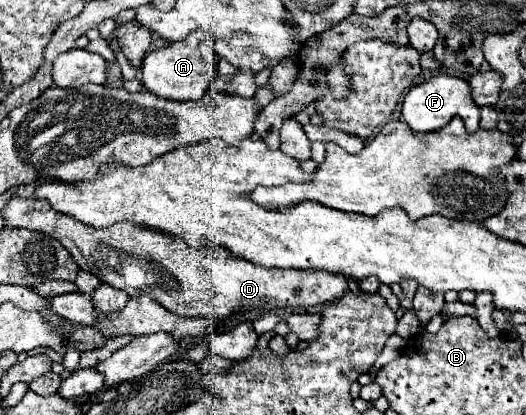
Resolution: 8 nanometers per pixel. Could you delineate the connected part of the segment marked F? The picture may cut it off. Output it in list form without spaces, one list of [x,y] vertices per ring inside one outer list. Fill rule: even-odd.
[[[439,74],[439,76],[425,80],[423,84],[413,86],[403,100],[401,114],[403,114],[403,120],[417,132],[435,132],[435,130],[443,128],[453,116],[463,118],[467,132],[477,132],[481,128],[479,126],[479,122],[481,122],[479,106],[471,98],[469,82],[463,78],[449,76],[449,74]]]

